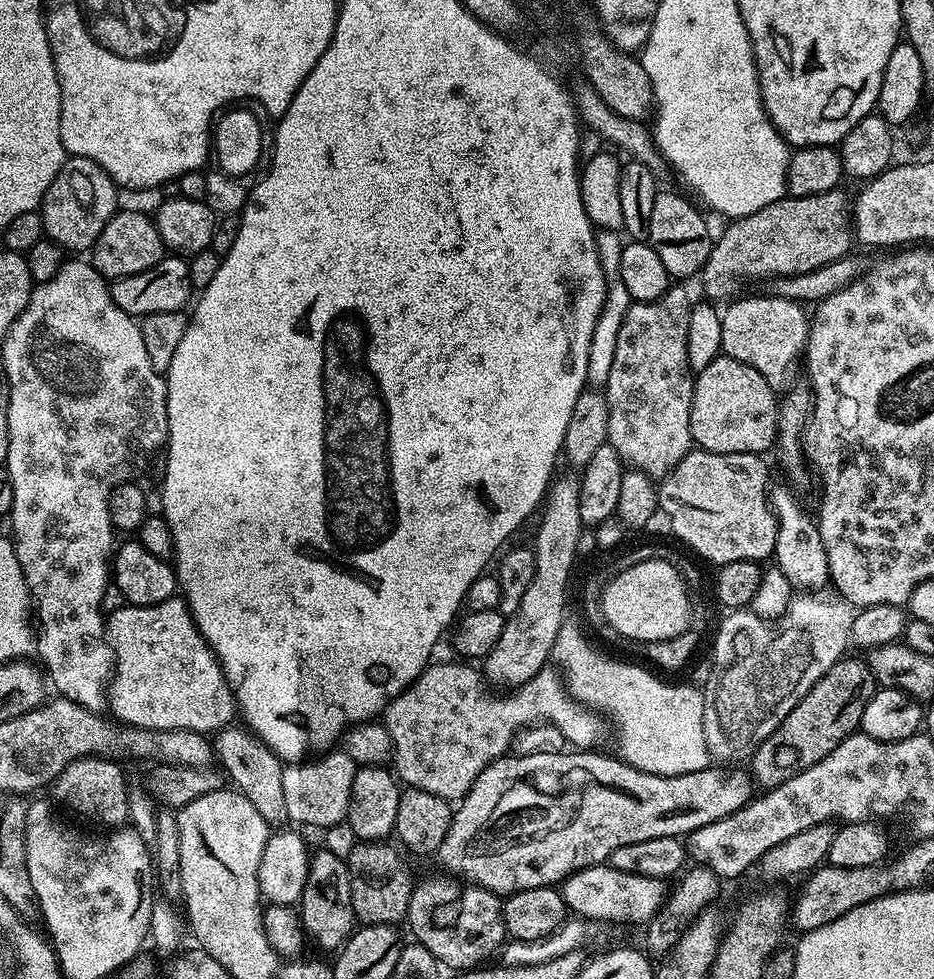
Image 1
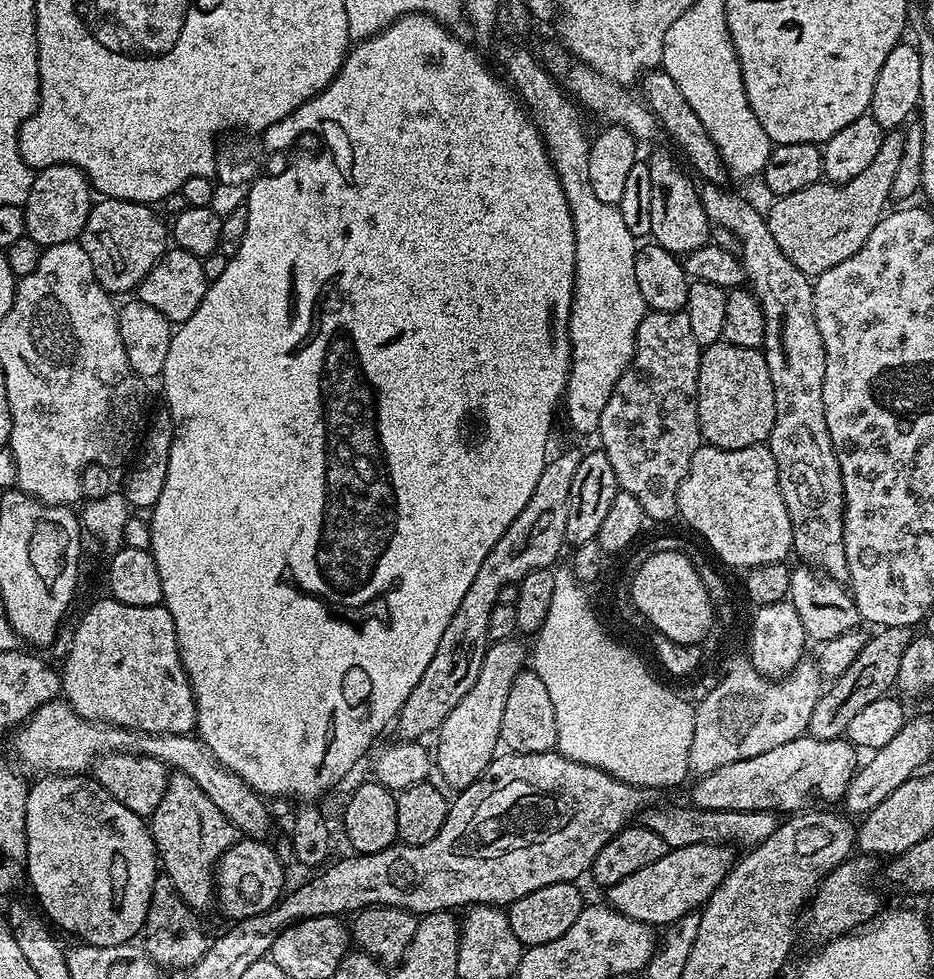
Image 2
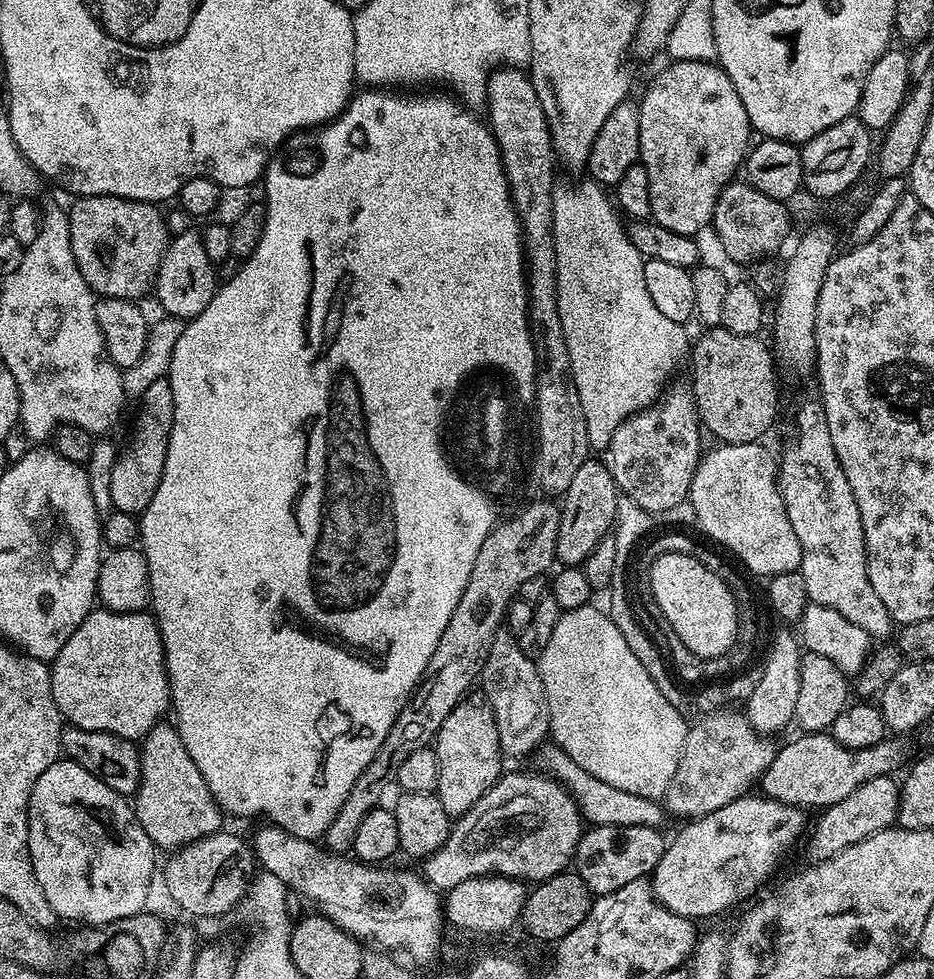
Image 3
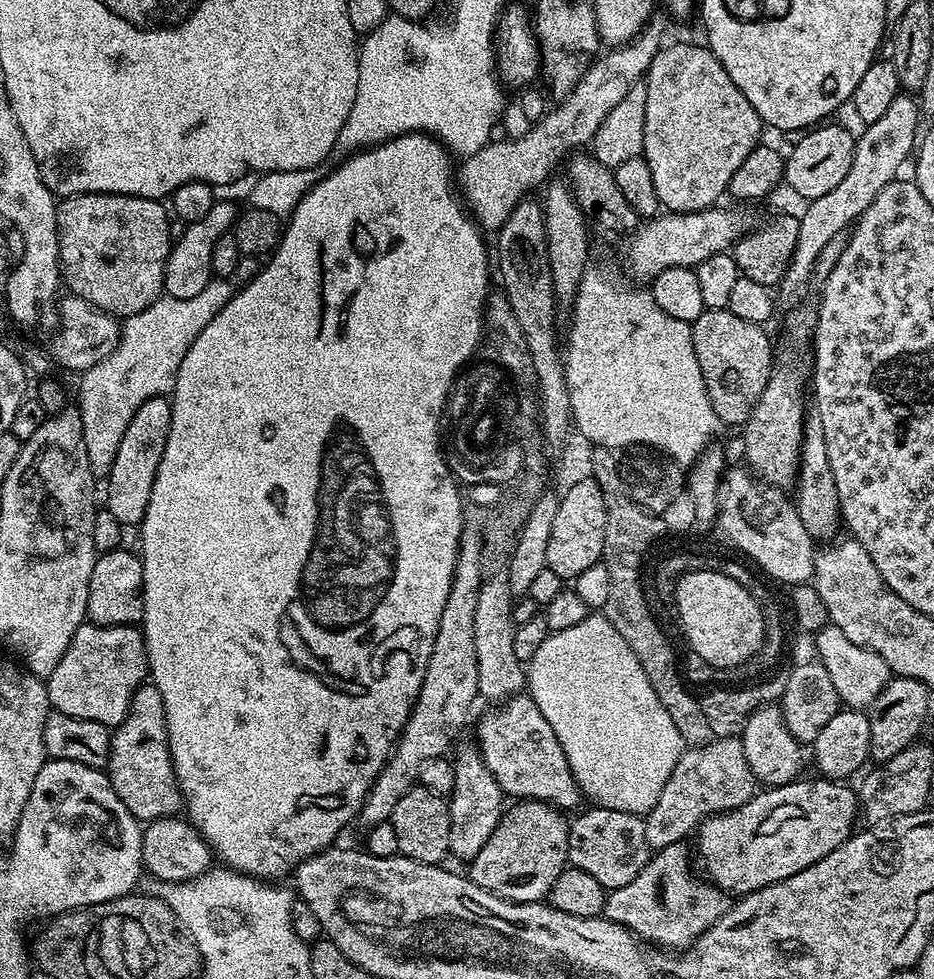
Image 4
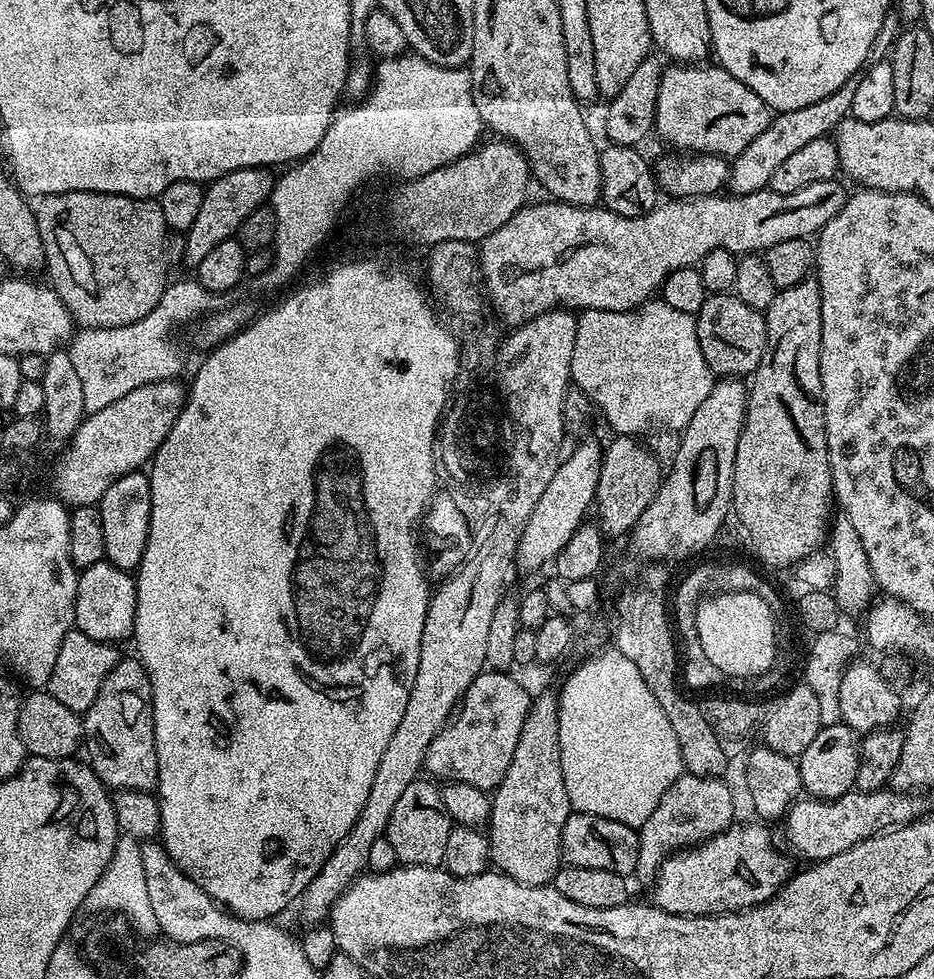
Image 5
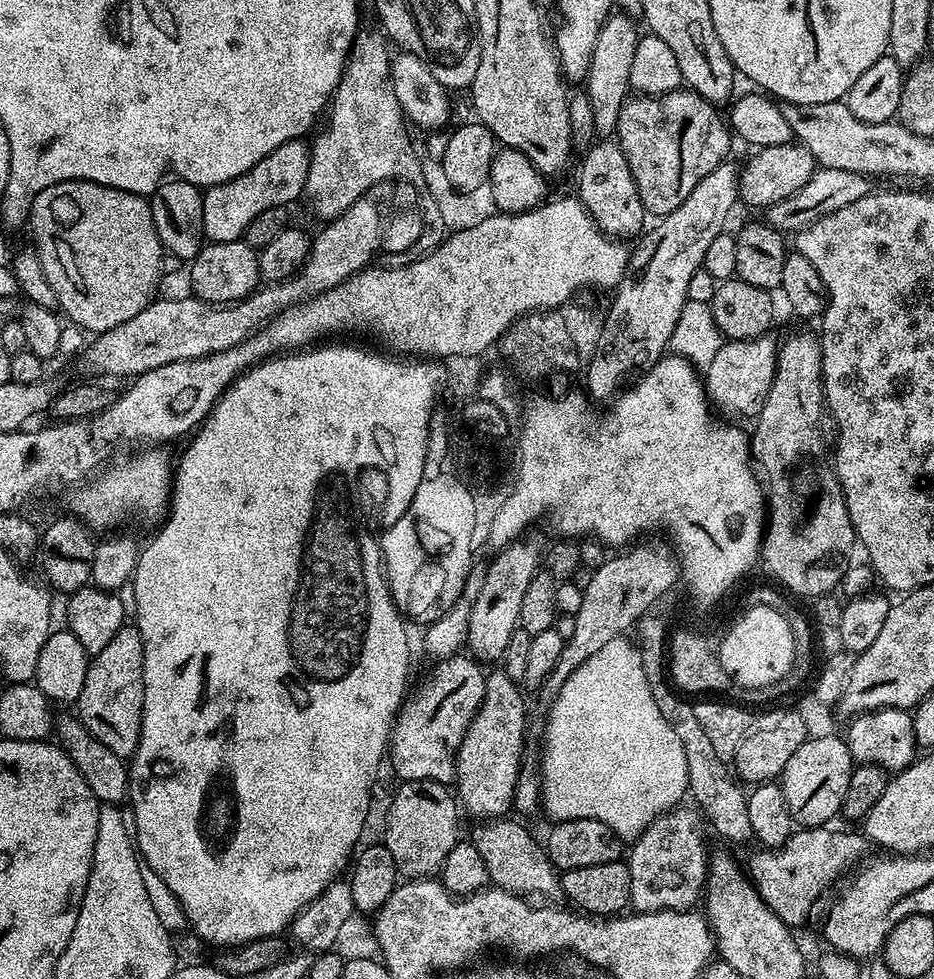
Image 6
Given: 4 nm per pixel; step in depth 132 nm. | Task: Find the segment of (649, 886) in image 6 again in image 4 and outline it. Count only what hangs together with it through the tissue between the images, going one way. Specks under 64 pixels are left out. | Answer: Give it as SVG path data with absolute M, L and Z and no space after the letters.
M737 737L714 738L701 748L689 747L678 758L670 778L666 778L666 786L662 786L662 795L658 797L654 810L650 810L645 819L649 849L681 843L699 829L706 817L729 812L750 802L757 791L758 782Z

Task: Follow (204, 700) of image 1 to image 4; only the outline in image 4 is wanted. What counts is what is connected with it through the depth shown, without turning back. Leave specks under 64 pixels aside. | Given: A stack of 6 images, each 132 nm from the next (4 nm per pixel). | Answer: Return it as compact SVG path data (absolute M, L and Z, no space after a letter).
M85 622L74 630L74 638L70 638L70 646L66 646L66 654L58 666L46 678L48 686L48 702L55 711L70 714L74 718L82 718L90 722L105 724L109 730L115 730L126 718L130 702L141 684L149 679L148 655L143 631L139 627L126 626L98 626Z

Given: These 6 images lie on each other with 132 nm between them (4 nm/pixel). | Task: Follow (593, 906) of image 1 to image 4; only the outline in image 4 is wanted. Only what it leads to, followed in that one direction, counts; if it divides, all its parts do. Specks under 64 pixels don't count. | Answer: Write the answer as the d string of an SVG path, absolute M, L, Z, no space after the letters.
M797 778L777 788L765 787L757 791L750 802L703 820L694 836L694 852L698 857L699 867L700 864L704 867L703 875L711 883L733 897L746 896L749 892L757 892L774 882L782 882L782 878L790 878L790 874L798 874L798 870L806 870L806 866L814 866L814 862L838 850L838 846L842 846L842 842L853 835L857 827L856 816L858 820L857 793L853 789L851 792L847 788L849 785L839 780L804 779Z

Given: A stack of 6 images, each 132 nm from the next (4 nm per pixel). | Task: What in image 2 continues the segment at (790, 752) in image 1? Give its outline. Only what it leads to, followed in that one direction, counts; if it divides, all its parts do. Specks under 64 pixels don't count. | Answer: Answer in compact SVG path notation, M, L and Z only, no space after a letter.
M880 628L877 633L877 636L869 635L858 658L850 662L850 666L838 679L827 685L820 701L814 706L814 714L810 714L807 735L823 740L841 739L847 733L851 720L862 709L893 691L902 654L906 654L906 646L910 646L914 632L912 628Z

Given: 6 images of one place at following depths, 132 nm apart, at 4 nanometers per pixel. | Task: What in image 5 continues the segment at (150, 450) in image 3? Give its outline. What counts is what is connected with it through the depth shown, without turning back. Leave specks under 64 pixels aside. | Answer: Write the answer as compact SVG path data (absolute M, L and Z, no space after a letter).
M137 470L118 478L98 505L102 522L104 559L122 570L135 573L142 562L146 542L150 534L150 482L143 471Z

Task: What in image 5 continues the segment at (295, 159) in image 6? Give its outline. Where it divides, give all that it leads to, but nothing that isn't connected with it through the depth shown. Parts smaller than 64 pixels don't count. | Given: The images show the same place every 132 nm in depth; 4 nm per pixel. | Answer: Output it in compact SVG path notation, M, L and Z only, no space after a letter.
M243 168L234 170L222 178L211 181L204 189L202 207L194 226L185 235L185 256L183 263L195 266L218 246L218 242L235 237L236 231L246 222L249 214L254 210L265 207L272 199L273 173L266 168Z

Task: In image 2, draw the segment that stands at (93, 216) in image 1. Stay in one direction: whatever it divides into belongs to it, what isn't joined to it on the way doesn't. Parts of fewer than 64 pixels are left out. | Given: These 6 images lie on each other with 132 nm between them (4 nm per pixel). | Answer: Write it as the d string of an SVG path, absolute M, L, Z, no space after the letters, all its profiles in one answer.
M52 164L48 168L39 169L33 177L30 193L24 203L26 232L42 247L61 245L79 239L81 230L85 228L86 218L94 203L92 187L82 170L69 164Z

